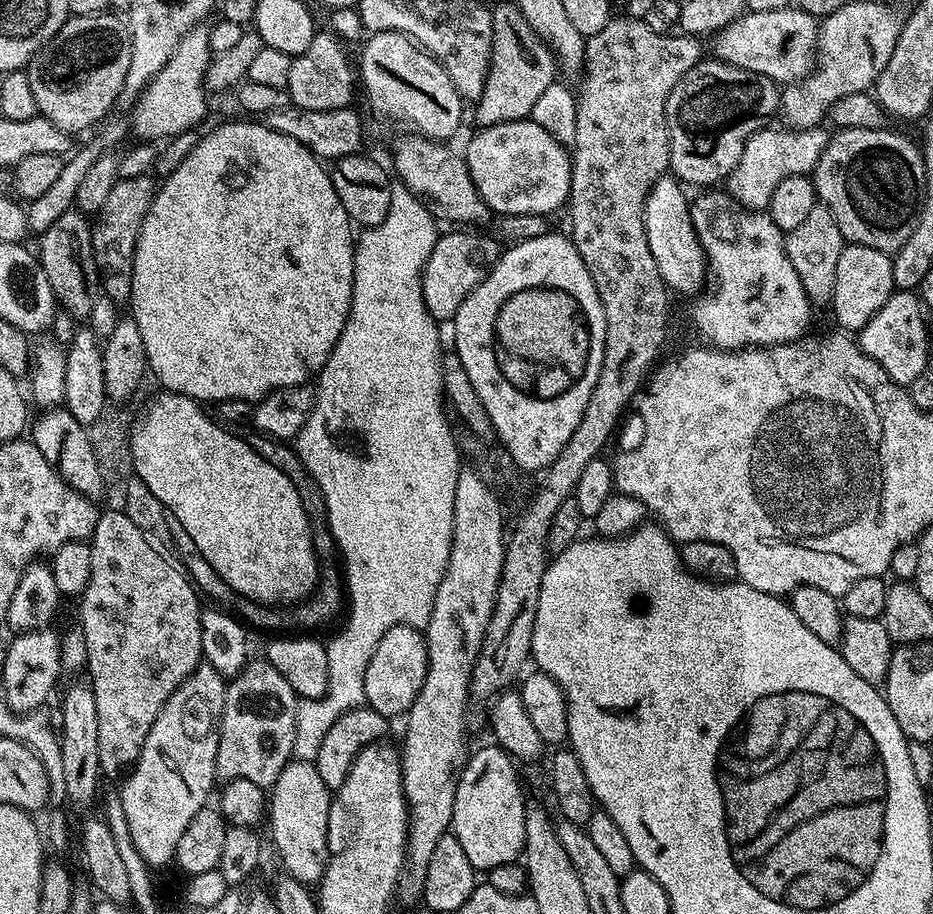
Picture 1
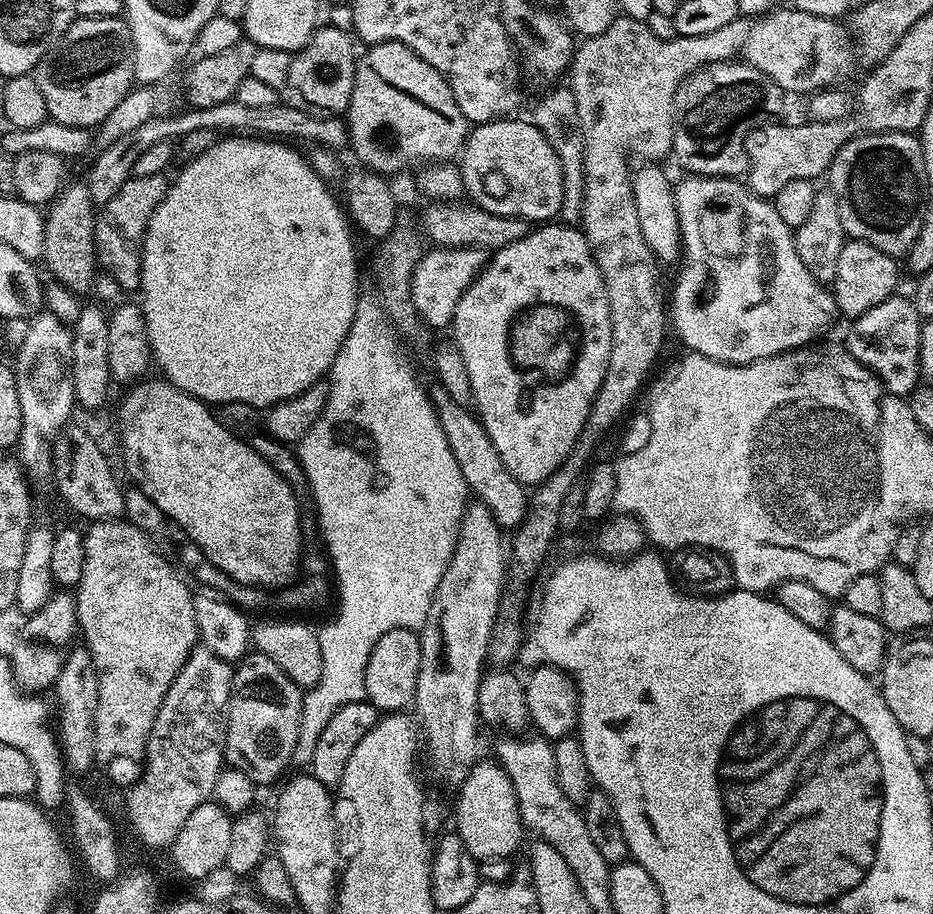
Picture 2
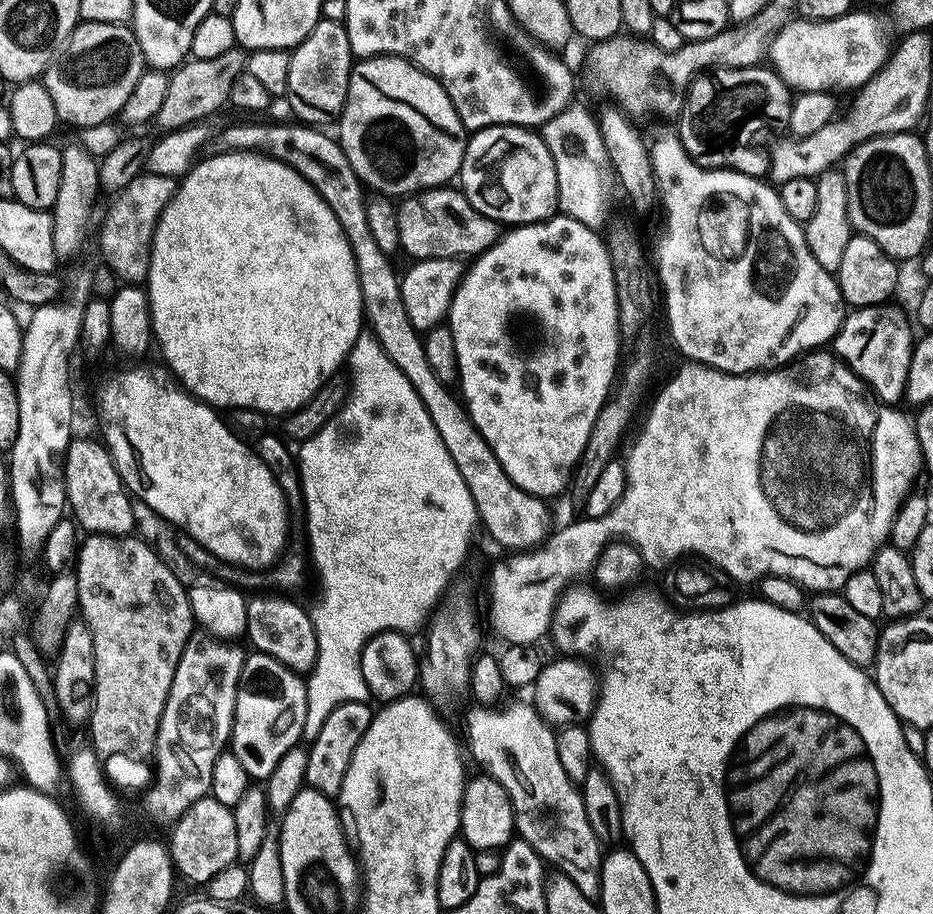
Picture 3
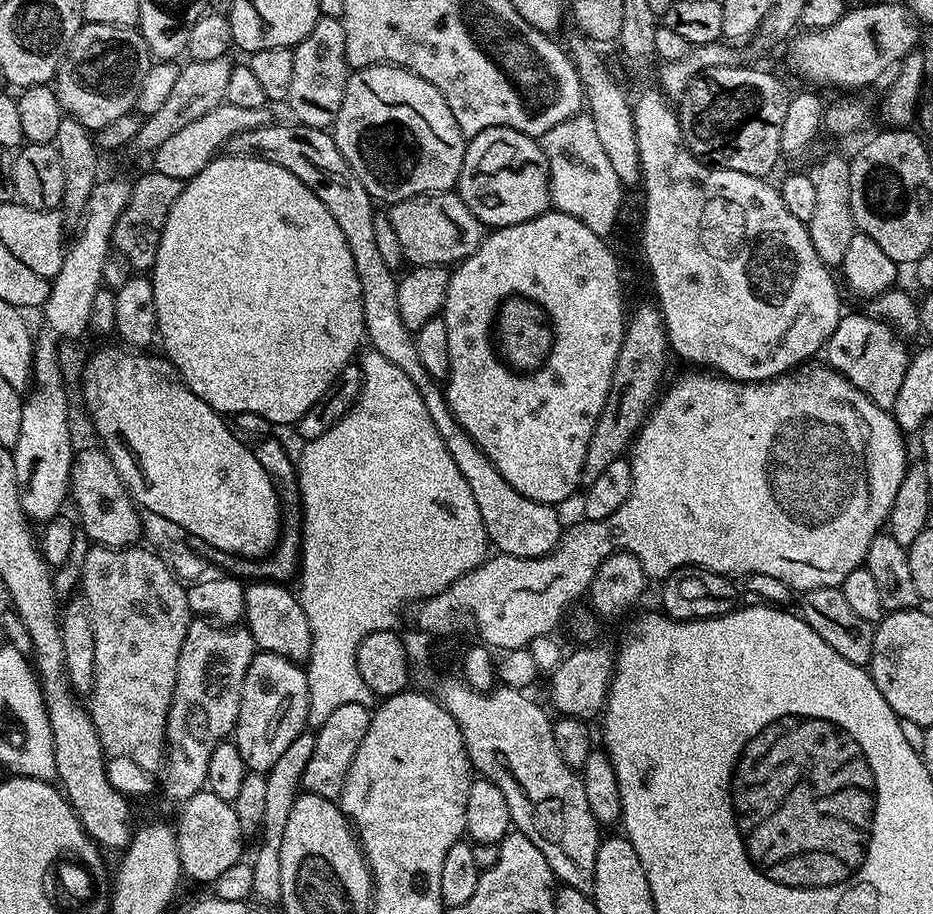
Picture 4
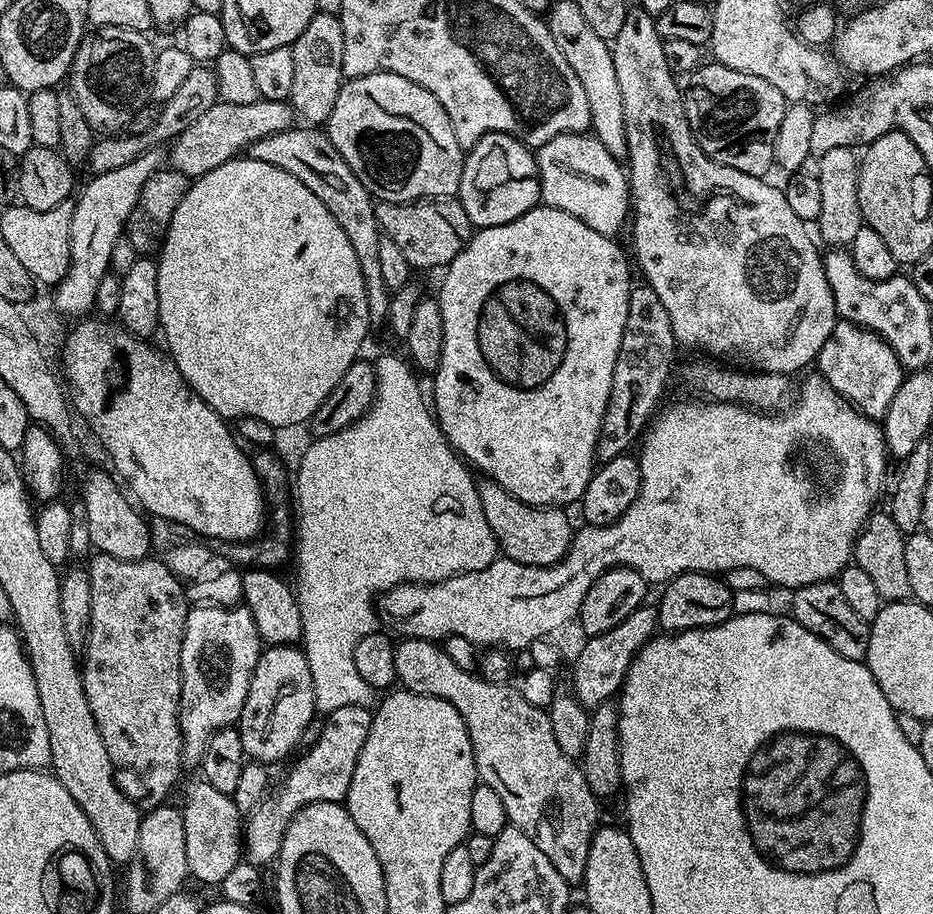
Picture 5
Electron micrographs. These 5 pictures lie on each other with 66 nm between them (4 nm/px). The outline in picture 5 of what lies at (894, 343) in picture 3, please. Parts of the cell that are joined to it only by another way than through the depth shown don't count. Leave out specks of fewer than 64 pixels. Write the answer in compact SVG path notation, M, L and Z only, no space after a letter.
M840 320L834 326L830 338L826 338L814 364L815 367L820 367L817 368L819 375L823 376L826 382L830 382L830 386L834 386L838 394L845 396L864 415L877 422L883 421L884 416L890 410L890 402L894 402L894 394L898 394L898 386L906 378L906 369L898 362L890 345L878 333L871 332L868 328L859 328L849 320Z

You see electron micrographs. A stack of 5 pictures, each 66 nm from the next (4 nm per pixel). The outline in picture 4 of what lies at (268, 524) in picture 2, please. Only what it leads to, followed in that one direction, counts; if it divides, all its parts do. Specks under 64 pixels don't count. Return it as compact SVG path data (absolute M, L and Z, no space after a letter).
M104 348L89 355L82 393L95 435L100 436L103 451L114 462L114 470L118 470L132 499L141 509L168 518L189 537L197 536L202 543L220 552L267 557L275 549L282 531L282 505L269 469L258 462L255 451L247 448L228 424L229 429L224 425L225 417L221 413L202 402L187 384L173 375L171 360L120 348Z

